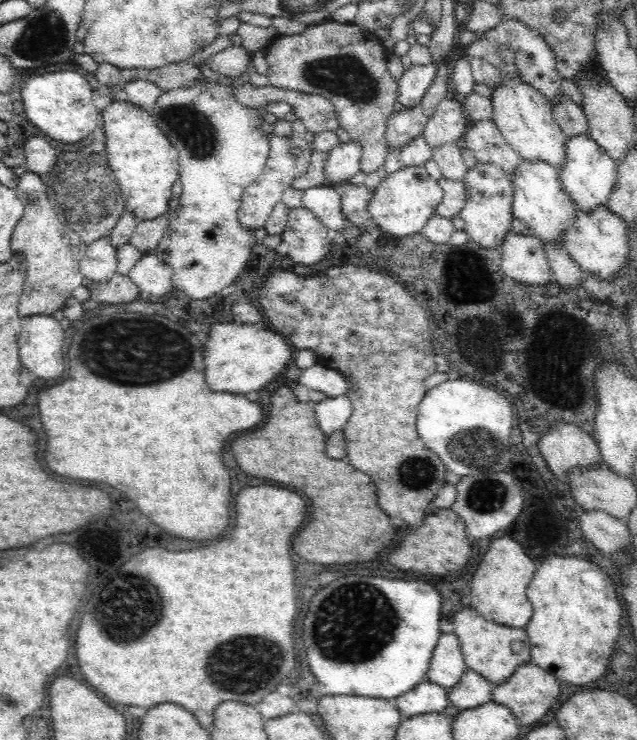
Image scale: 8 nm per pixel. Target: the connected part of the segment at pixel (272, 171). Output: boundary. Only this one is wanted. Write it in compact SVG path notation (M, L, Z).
M275 132L267 136L269 138L269 152L264 171L252 184L245 188L242 202L237 210L239 223L244 228L249 228L252 231L265 226L272 209L280 202L284 190L291 187L294 180L297 180L308 171L311 154L314 152L311 149L311 144L306 143L303 136L282 137Z

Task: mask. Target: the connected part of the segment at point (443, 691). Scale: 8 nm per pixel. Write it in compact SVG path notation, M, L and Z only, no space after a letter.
M428 680L416 684L395 699L401 720L424 712L443 712L448 702L448 689Z

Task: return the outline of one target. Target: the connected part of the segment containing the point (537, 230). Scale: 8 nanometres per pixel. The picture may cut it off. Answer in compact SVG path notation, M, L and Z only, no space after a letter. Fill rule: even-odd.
M521 160L518 168L513 170L510 180L514 188L514 195L512 196L513 216L526 224L526 233L528 235L535 236L543 244L544 242L551 242L552 244L556 242L560 246L558 236L560 236L562 230L566 230L574 222L574 208L576 206L575 202L571 200L570 195L562 187L558 170L552 167L551 164L544 163L544 161L533 161L530 163L530 161Z

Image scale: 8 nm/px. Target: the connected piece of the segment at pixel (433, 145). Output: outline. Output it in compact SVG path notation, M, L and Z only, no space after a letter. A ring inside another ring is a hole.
M445 98L438 104L421 136L427 147L436 152L436 148L464 138L469 122L460 98Z

